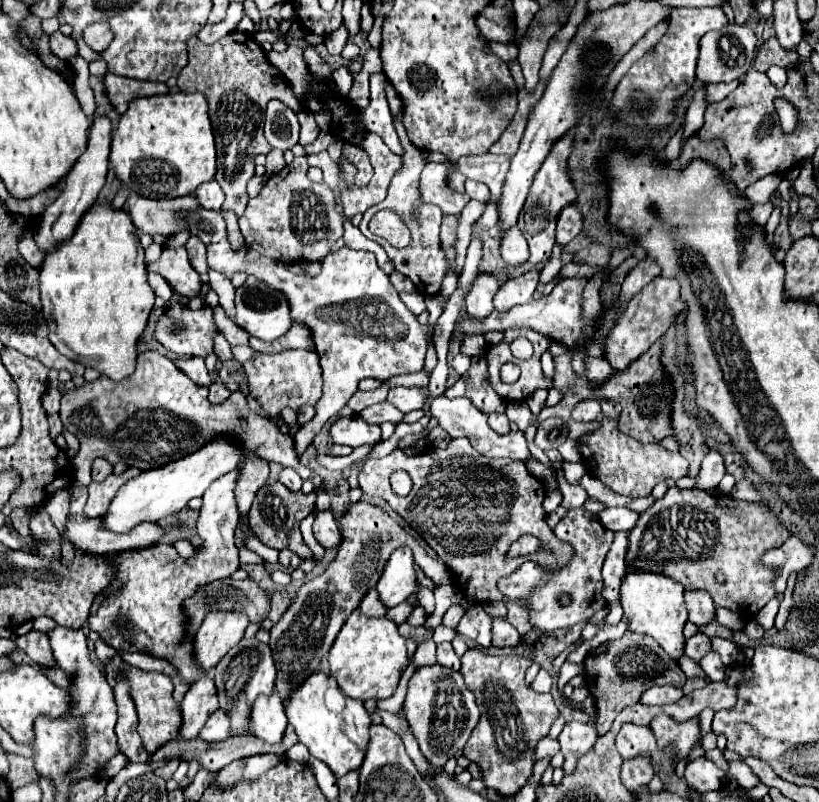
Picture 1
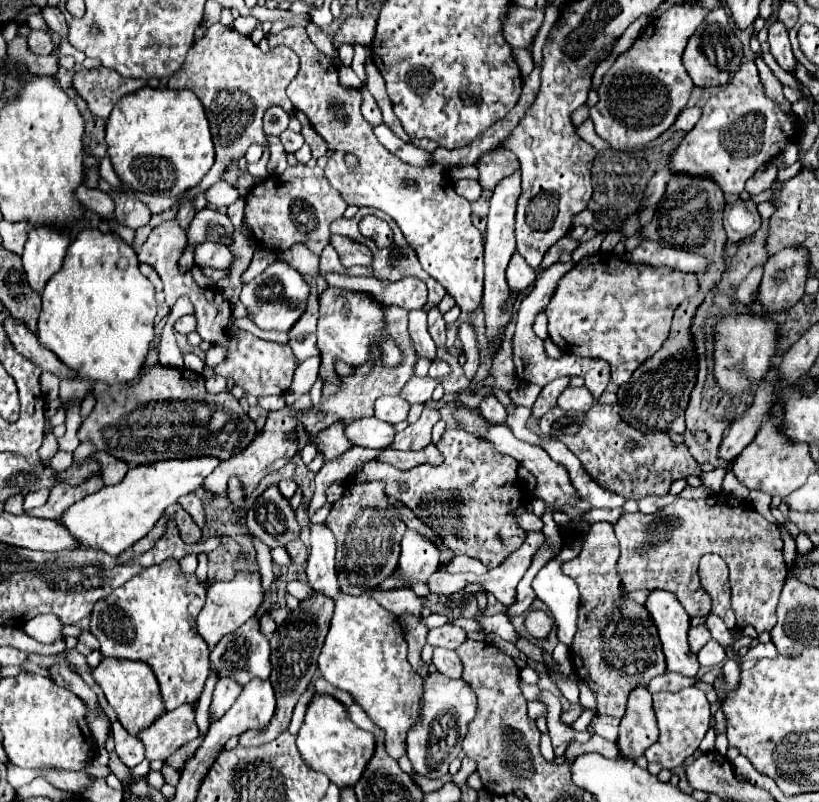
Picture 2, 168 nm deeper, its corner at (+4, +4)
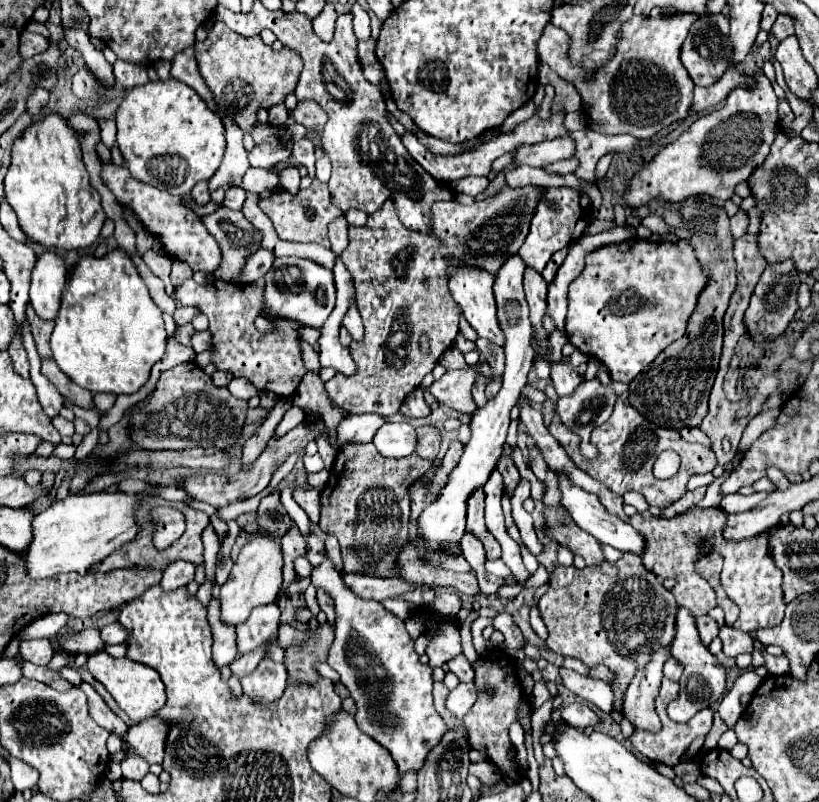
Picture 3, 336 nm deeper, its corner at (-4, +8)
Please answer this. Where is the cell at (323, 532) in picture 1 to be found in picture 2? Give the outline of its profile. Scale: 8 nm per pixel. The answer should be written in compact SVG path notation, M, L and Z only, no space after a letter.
M310 525L310 545L312 549L306 565L308 585L334 601L334 617L318 657L320 673L326 681L354 697L372 723L384 731L384 747L388 755L398 761L406 753L408 731L420 721L422 699L422 677L406 659L408 645L404 631L400 629L398 617L376 603L370 593L364 593L362 599L340 591L334 567L336 539L326 525Z

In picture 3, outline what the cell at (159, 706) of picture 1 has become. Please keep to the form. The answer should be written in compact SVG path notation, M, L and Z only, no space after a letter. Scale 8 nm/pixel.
M96 653L96 655L90 655L88 663L86 663L88 671L100 681L106 685L108 693L116 699L118 707L132 719L132 721L144 721L148 717L154 717L158 715L158 711L164 707L166 703L166 693L164 693L164 683L160 679L160 675L152 669L152 667L146 667L146 665L140 665L128 657L122 657L122 659L114 659L106 653Z

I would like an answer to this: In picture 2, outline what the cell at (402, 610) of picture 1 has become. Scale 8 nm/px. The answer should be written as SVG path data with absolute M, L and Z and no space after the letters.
M408 613L400 615L398 621L400 621L400 625L402 625L402 629L404 629L404 637L406 637L406 641L408 641L408 663L410 663L422 677L428 677L428 675L430 675L430 669L428 669L428 665L422 663L422 659L420 659L420 651L422 651L422 647L426 645L426 633L428 633L428 629L420 623L418 617L408 615Z

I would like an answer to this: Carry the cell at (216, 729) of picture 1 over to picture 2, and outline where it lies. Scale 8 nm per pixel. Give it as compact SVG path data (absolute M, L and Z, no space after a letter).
M224 677L216 683L214 689L214 699L210 705L210 713L214 713L218 719L232 707L232 703L238 699L242 691L242 685L238 681L232 681L230 677Z

